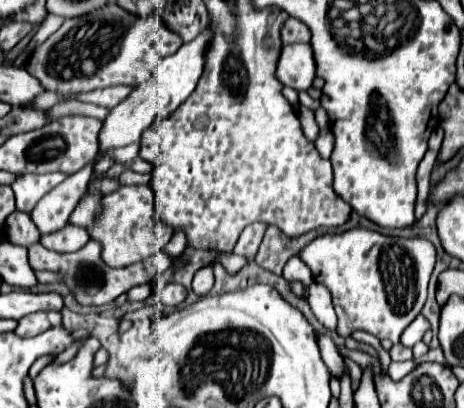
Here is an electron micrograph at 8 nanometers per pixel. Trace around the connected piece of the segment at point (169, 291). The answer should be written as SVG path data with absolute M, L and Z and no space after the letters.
M168 284L166 288L164 288L164 292L162 292L162 296L160 296L160 300L162 300L162 304L164 306L180 306L184 300L186 300L186 296L188 296L188 292L186 292L186 288L182 286L182 284Z

